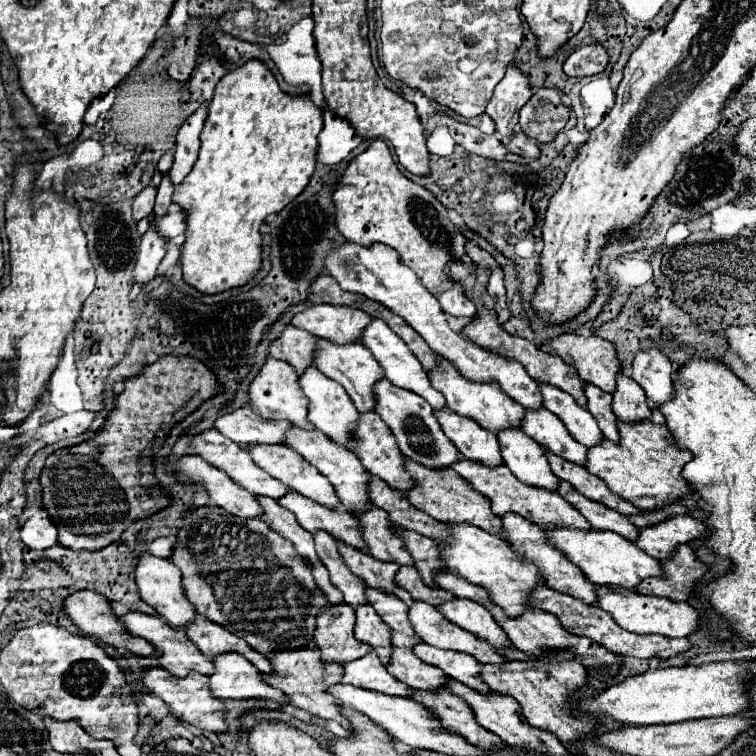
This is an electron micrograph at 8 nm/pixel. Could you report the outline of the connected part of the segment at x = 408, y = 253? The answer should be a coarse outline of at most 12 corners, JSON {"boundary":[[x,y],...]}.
{"boundary":[[373,139],[333,191],[337,231],[397,249],[445,313],[475,305],[443,271],[465,237]]}

